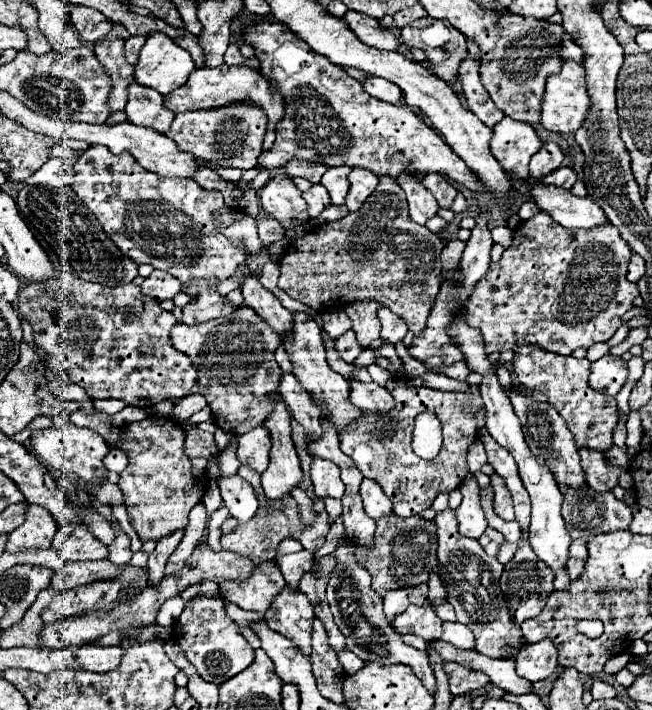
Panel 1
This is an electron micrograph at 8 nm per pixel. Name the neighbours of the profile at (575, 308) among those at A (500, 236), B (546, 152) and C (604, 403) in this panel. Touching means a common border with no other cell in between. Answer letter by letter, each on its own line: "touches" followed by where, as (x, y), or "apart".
A: touches (511, 240)
B: apart
C: touches (542, 348)

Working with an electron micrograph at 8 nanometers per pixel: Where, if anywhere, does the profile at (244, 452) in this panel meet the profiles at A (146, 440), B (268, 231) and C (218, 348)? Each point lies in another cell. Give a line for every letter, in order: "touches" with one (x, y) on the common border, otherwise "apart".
A: apart
B: apart
C: touches (251, 428)

